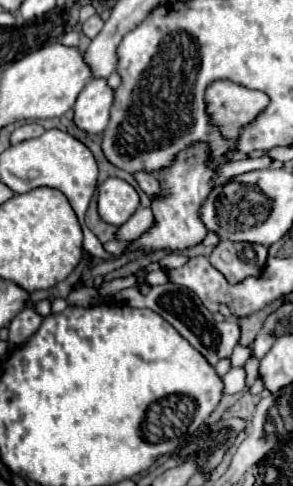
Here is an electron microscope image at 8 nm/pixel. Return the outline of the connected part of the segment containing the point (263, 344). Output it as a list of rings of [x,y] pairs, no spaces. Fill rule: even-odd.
[[[260,331],[252,343],[252,357],[262,359],[268,353],[268,349],[272,347],[272,343],[274,343],[274,337],[270,337],[266,331]]]

